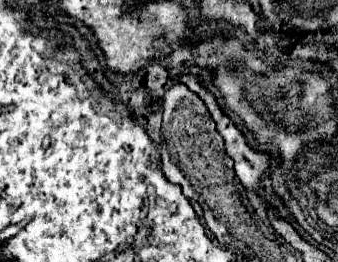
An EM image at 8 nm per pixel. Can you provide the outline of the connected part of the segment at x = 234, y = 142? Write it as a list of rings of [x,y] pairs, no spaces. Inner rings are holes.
[[[184,75],[182,83],[194,91],[208,107],[208,111],[212,113],[212,119],[216,121],[216,129],[218,133],[224,137],[226,143],[226,153],[228,157],[234,161],[234,171],[236,177],[240,179],[240,183],[248,189],[254,189],[254,183],[258,183],[258,175],[262,175],[262,171],[266,171],[266,163],[262,163],[262,159],[258,159],[258,155],[254,155],[254,151],[250,151],[248,143],[242,143],[242,133],[234,127],[234,123],[222,113],[222,109],[218,107],[214,95],[210,91],[206,91],[200,83],[198,77],[192,75]]]

